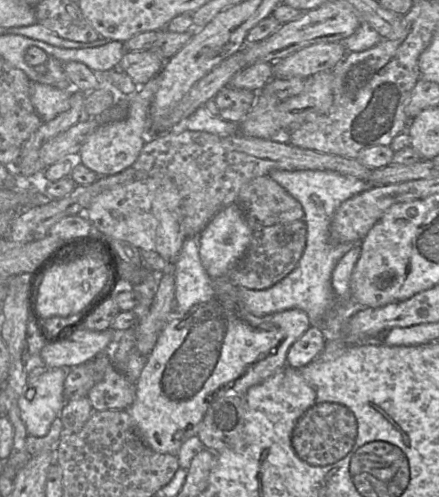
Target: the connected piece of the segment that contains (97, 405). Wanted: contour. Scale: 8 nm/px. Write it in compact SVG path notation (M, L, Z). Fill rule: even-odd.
M113 364L105 370L103 379L87 393L93 411L128 409L135 400L136 383L131 382Z

